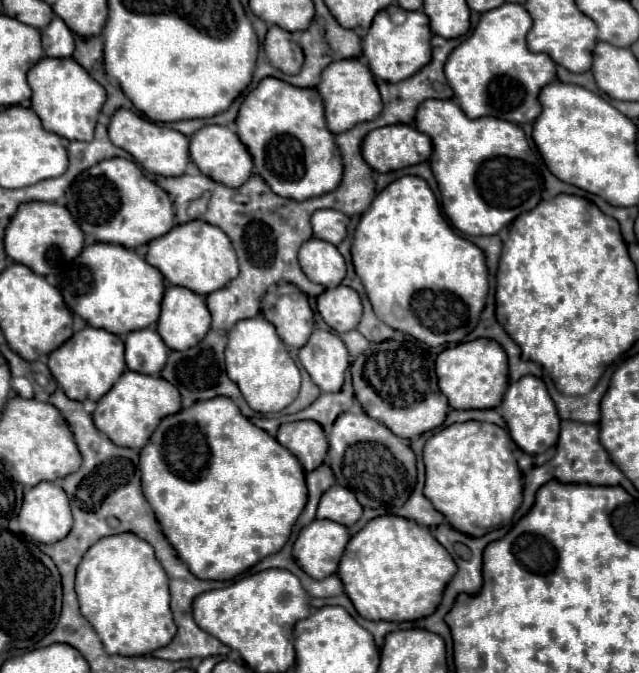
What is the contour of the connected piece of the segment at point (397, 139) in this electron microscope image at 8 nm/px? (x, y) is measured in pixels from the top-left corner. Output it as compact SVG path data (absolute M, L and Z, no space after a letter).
M385 125L369 131L363 139L363 159L377 171L387 173L423 163L431 157L429 135L411 125Z

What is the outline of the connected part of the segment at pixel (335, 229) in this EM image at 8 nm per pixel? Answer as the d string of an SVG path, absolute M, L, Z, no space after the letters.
M319 209L311 217L311 225L313 225L313 235L317 239L325 239L333 245L339 245L347 235L349 217L335 209Z

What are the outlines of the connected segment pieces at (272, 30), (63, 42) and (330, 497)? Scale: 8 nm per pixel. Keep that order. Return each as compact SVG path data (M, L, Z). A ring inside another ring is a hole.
M269 27L267 37L265 37L265 55L269 57L271 65L277 67L279 71L287 73L287 75L295 75L299 73L301 65L295 61L295 53L291 47L291 33L281 29L281 27Z
M53 17L49 27L41 29L41 39L43 39L43 49L47 57L71 57L73 47L75 47L75 35L61 23L61 19Z
M333 485L321 497L321 503L317 509L317 519L329 519L329 521L349 527L361 517L361 513L363 513L363 507L359 505L353 491L341 487L341 485Z

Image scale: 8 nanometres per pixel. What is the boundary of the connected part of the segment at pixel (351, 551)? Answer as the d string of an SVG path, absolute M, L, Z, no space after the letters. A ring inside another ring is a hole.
M383 515L371 519L351 537L337 575L363 619L401 623L433 615L455 571L457 565L451 555L425 531L425 527L397 515Z

